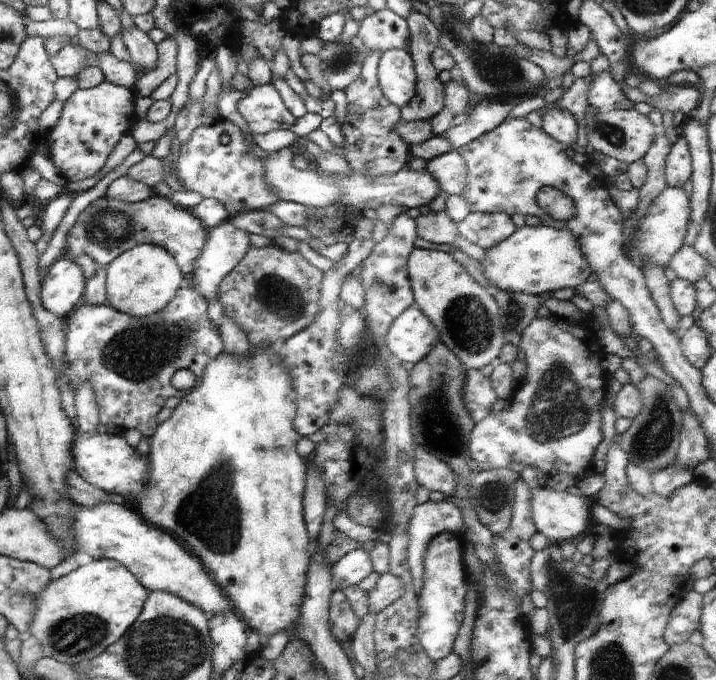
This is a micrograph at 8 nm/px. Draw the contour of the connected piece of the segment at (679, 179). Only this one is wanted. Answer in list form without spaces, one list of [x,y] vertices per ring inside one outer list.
[[[680,133],[676,144],[671,146],[665,161],[667,187],[682,187],[692,175],[691,155],[686,138]]]

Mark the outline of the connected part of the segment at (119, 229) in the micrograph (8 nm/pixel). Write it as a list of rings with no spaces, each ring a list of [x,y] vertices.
[[[153,194],[147,200],[136,203],[115,200],[109,197],[101,197],[92,202],[77,218],[72,229],[67,232],[65,237],[65,256],[78,259],[80,256],[89,257],[100,267],[107,267],[120,254],[132,249],[141,243],[152,244],[164,248],[176,260],[182,273],[193,272],[194,260],[199,258],[200,252],[204,247],[208,237],[208,232],[204,226],[200,225],[199,219],[192,214],[190,209],[175,206],[170,199]]]

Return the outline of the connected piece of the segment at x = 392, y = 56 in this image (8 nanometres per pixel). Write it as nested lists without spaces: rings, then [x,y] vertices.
[[[387,49],[377,69],[383,96],[398,109],[406,107],[416,95],[417,77],[412,56],[405,49]]]

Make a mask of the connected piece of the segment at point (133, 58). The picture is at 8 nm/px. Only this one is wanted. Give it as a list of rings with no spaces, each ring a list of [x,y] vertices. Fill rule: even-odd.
[[[136,26],[131,30],[122,30],[122,34],[130,62],[140,73],[149,74],[157,64],[157,44]]]

